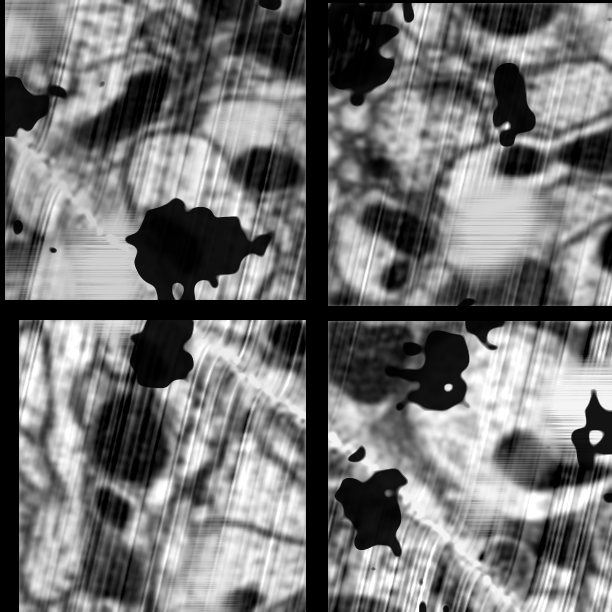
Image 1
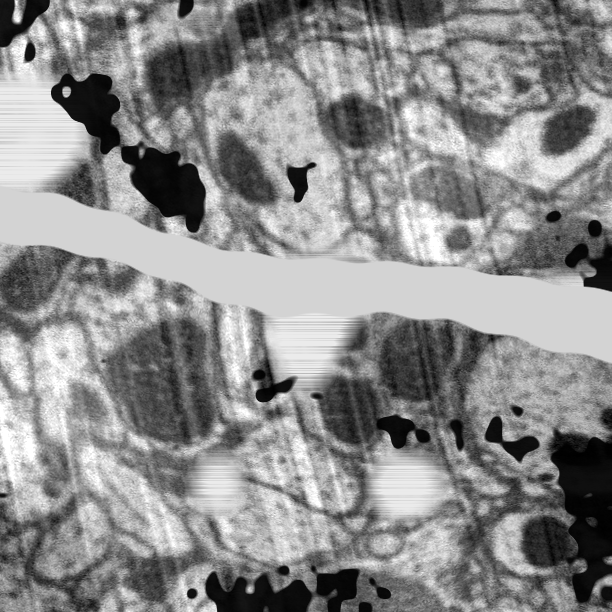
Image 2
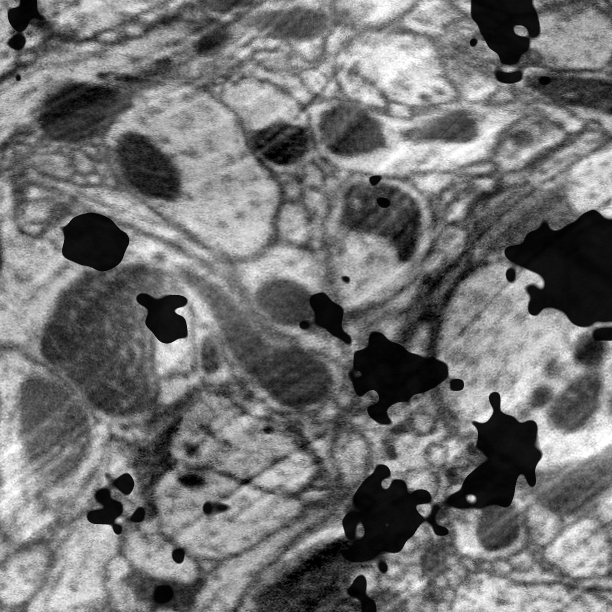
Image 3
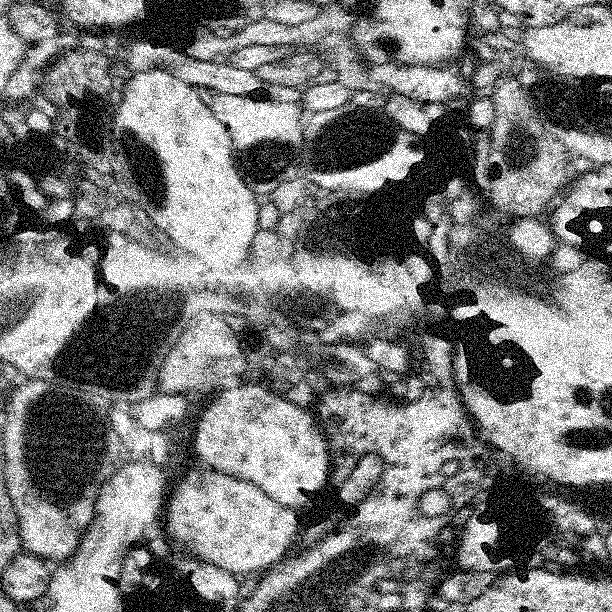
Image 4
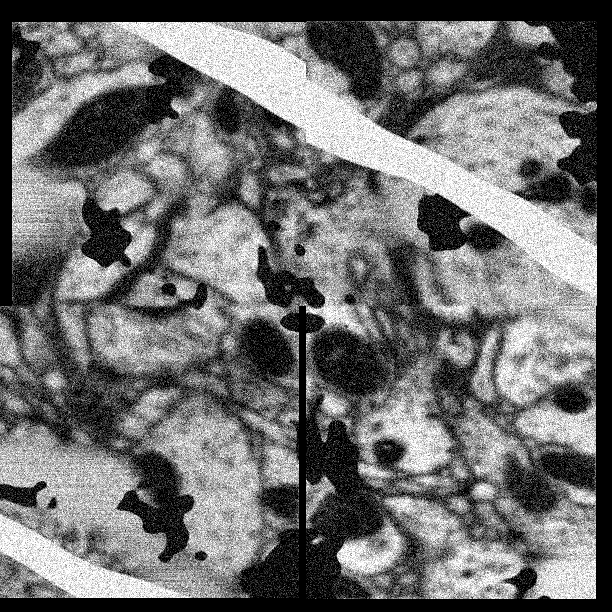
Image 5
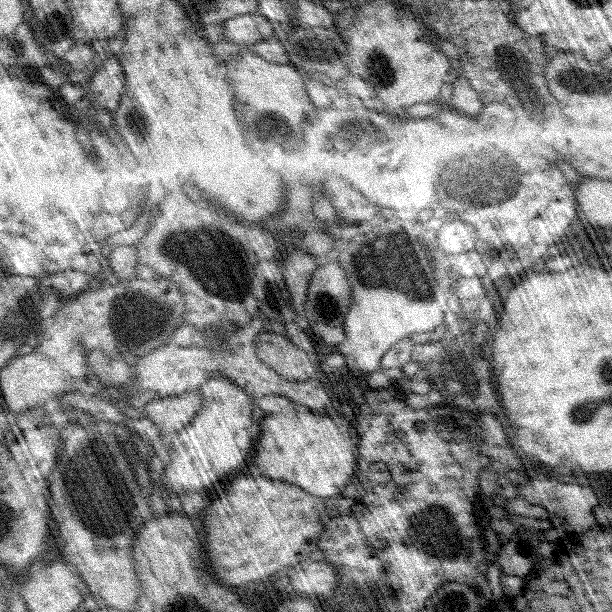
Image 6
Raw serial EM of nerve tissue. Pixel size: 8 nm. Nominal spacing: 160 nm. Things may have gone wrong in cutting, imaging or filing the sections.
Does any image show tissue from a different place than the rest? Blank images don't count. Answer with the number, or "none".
none

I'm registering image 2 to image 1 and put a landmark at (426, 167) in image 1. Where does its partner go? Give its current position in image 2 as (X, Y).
(500, 118)

